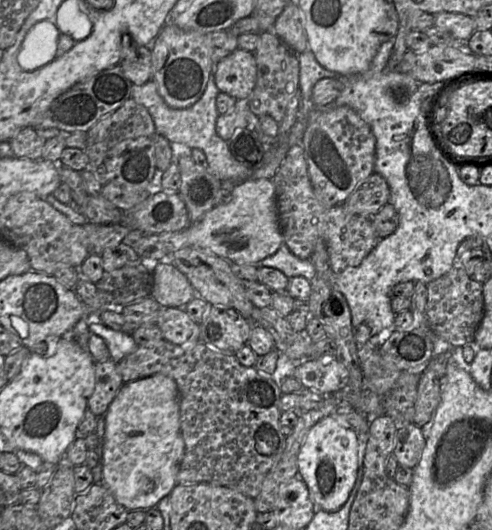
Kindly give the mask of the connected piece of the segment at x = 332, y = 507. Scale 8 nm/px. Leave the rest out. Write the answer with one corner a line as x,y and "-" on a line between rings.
332,415
318,421
308,432
298,454
298,476
301,478
317,508
334,512
347,501
355,484
358,470
358,437
352,426
345,420
336,420

